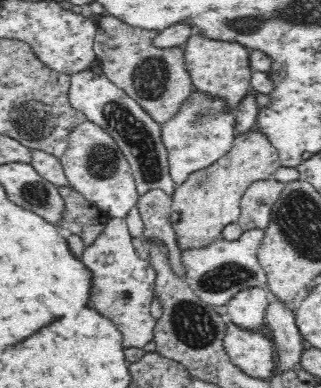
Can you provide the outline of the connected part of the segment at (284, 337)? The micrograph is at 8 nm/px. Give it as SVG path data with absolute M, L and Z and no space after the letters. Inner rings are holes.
M268 290L267 295L269 302L266 306L264 321L270 327L271 340L278 356L276 371L281 372L299 363L301 353L304 351L303 337L295 324L293 306L280 300L272 290Z

